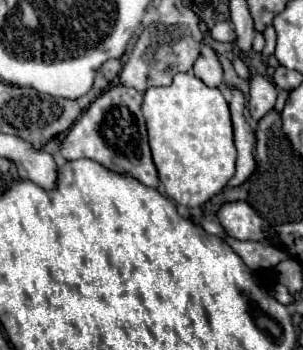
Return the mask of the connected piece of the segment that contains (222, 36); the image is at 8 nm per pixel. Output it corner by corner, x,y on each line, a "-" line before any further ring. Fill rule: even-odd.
219,21
209,28
209,35
219,42
235,42
236,34
230,22

